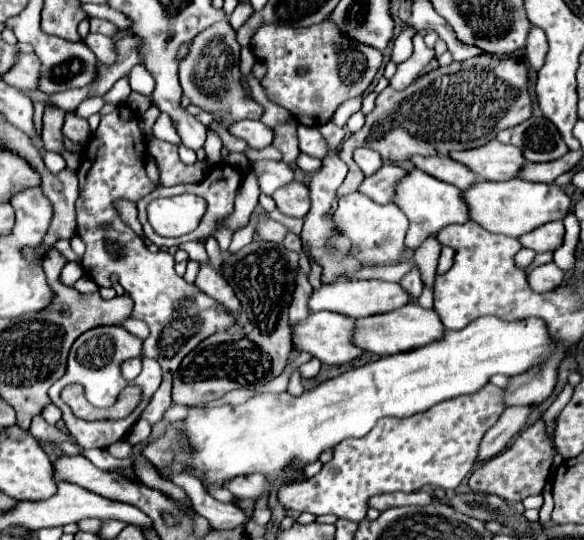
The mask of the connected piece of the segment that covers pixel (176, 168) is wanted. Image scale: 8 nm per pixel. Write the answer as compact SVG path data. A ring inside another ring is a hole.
M152 139L148 145L150 155L160 171L160 185L172 187L182 183L198 183L204 179L204 163L184 165L178 159L178 147L160 139Z

